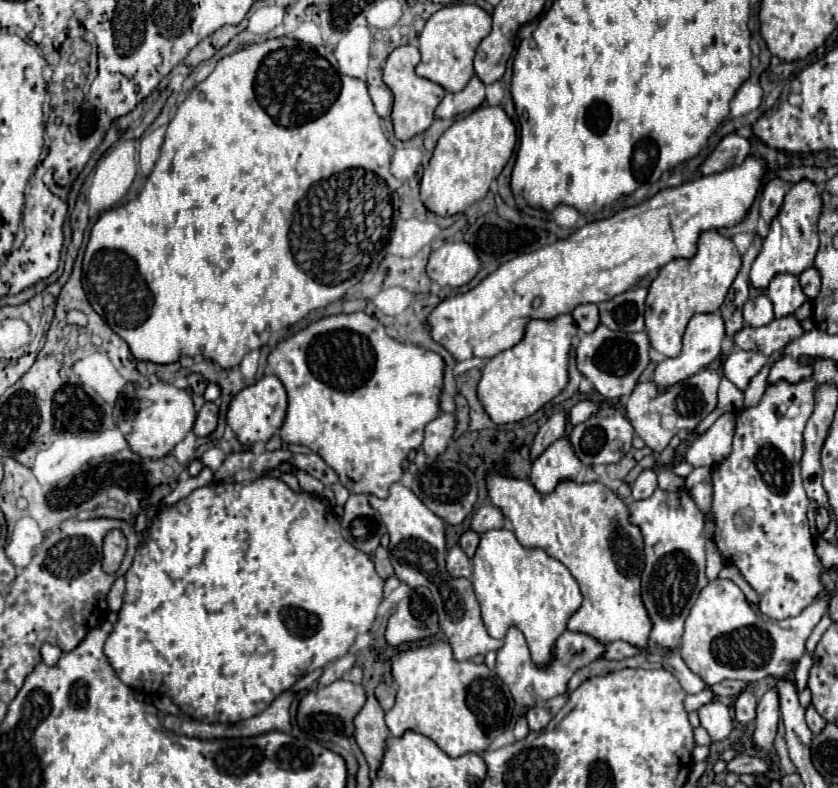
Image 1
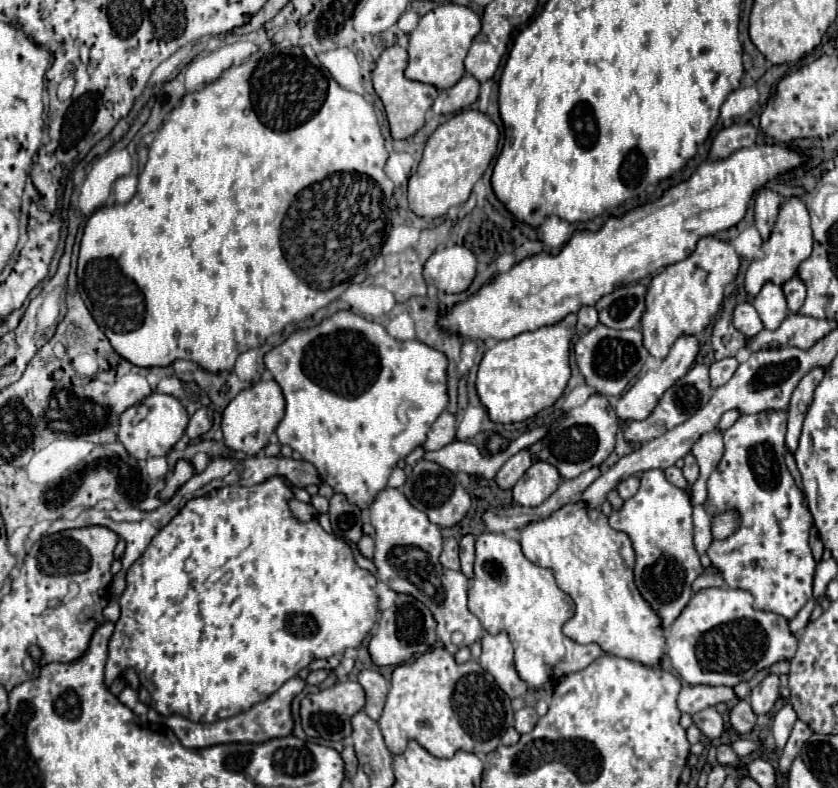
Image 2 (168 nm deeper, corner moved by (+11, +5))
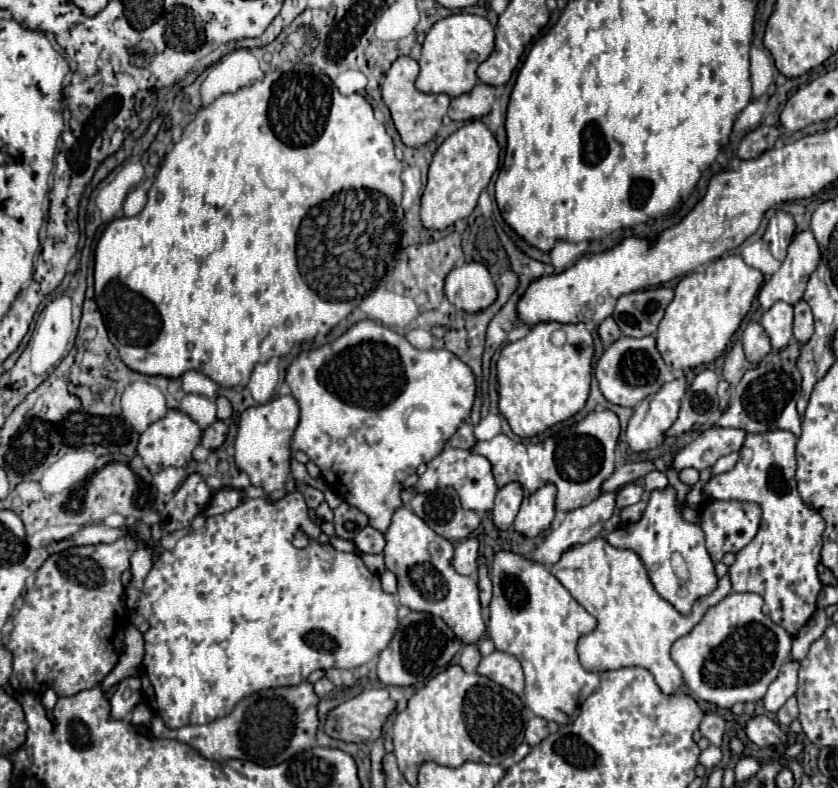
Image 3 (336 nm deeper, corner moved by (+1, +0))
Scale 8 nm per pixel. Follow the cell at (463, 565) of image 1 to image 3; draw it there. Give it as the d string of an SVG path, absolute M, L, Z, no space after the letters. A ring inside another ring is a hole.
M465 538L455 544L455 556L453 556L453 568L459 574L473 576L477 572L477 558L479 558L479 540L477 538Z

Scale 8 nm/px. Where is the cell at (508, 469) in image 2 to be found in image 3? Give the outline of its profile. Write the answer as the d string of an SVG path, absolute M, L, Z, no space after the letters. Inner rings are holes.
M507 484L505 488L501 488L495 496L495 506L491 510L493 514L493 524L497 530L509 530L513 520L515 520L515 514L521 506L521 500L523 500L523 490L519 484Z

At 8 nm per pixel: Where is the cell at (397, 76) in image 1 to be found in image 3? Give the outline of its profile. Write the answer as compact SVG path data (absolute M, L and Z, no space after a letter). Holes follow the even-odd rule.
M399 56L387 76L385 76L385 84L383 84L383 102L387 104L391 118L395 122L395 128L403 140L405 146L409 148L419 148L423 144L427 144L437 130L441 128L441 120L447 114L449 102L451 98L447 94L423 94L415 88L415 78L419 74L419 64L409 58L409 56Z

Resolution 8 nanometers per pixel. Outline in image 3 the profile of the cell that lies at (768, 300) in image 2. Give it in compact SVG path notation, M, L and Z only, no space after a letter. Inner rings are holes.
M777 302L773 308L769 308L763 318L761 318L761 326L765 328L771 346L775 350L785 348L791 338L793 338L793 306L785 304L785 302Z

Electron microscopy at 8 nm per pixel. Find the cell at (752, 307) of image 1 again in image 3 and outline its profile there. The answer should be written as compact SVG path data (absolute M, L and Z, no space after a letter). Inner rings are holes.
M749 322L747 324L741 342L743 342L743 350L747 354L747 360L751 364L759 364L771 352L769 338L767 338L763 326L757 324L757 322Z

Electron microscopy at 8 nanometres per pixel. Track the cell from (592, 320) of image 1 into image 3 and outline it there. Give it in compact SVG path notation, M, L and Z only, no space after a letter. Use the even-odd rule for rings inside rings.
M611 316L605 318L605 320L599 324L599 336L601 336L601 340L603 340L605 346L609 346L611 342L615 342L615 340L621 338L621 330L619 330L619 326L615 324L615 320L613 320Z

